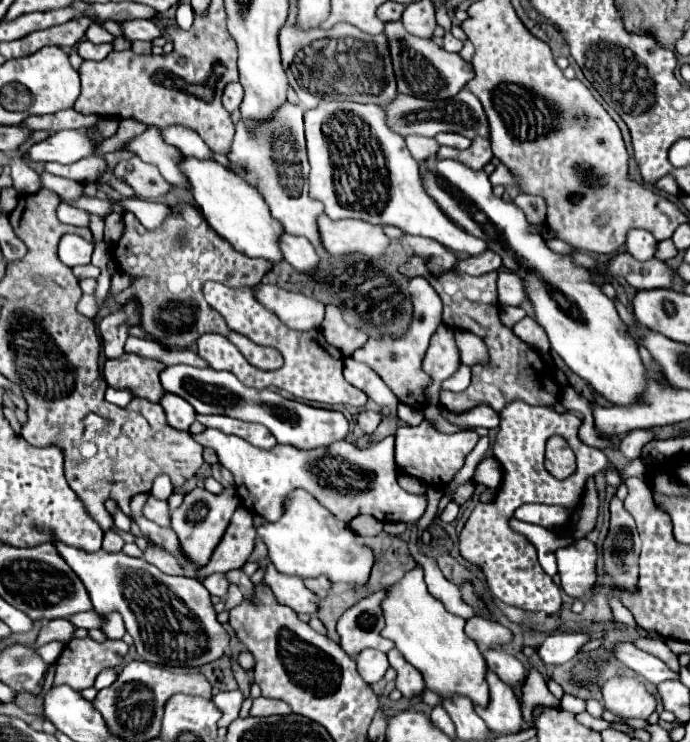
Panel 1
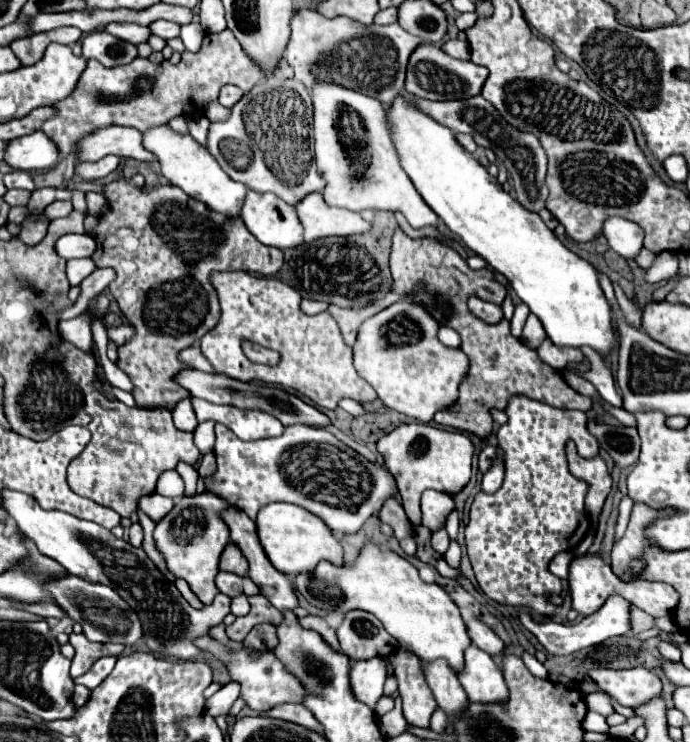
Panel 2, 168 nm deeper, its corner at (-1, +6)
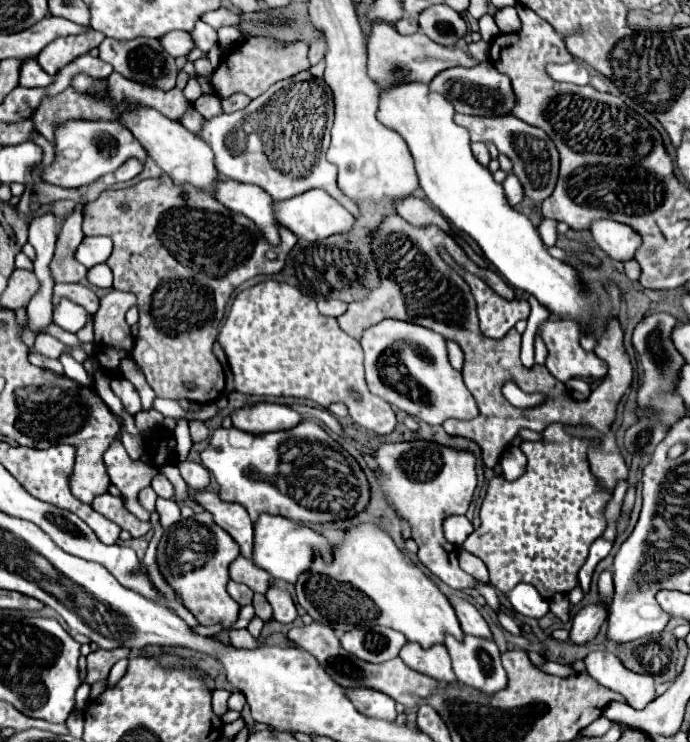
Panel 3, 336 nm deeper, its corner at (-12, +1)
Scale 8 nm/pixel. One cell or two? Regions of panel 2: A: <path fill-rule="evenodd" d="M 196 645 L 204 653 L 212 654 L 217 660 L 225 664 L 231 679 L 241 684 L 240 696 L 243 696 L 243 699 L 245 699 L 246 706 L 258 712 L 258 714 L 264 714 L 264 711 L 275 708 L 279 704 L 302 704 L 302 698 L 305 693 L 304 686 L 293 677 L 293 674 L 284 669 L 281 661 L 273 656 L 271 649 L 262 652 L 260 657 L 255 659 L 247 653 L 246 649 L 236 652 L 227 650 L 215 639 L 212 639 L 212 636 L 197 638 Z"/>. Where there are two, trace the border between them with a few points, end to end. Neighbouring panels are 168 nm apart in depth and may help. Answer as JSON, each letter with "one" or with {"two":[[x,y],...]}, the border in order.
{"A":"one"}

